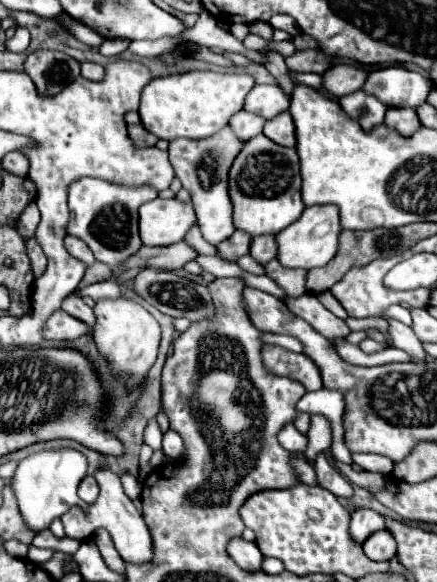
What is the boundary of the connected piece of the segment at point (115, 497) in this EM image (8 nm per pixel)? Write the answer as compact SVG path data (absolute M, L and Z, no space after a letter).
M101 468L95 472L95 478L99 482L99 498L97 502L89 504L87 510L81 506L73 506L67 514L61 516L61 522L65 526L65 534L69 538L79 538L79 540L87 540L89 536L93 536L95 528L105 528L115 542L117 552L121 554L121 558L129 564L147 564L153 558L153 538L141 518L141 512L135 508L135 504L125 496L121 480L117 474L113 474L109 468Z

